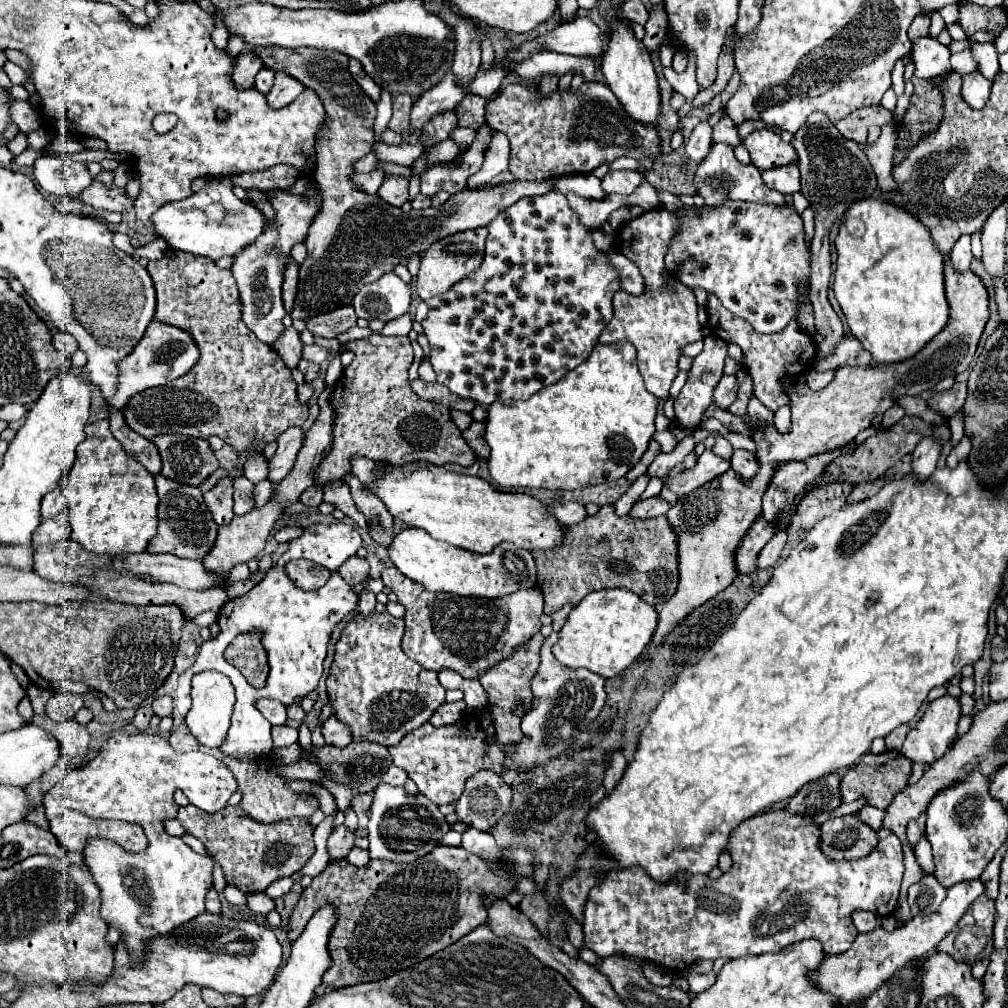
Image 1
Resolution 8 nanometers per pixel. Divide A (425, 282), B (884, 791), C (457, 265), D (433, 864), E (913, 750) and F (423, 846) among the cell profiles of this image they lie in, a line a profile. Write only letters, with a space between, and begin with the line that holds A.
A C
B
D
E
F

